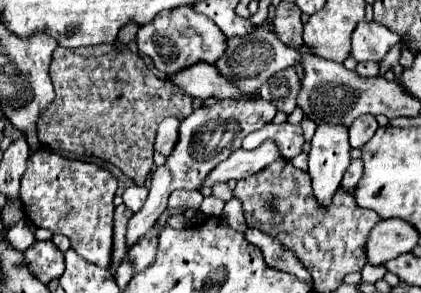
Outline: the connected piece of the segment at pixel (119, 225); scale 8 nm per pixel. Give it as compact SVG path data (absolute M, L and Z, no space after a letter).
M124 204L115 208L114 211L114 252L112 252L112 268L110 272L114 274L118 262L124 256L124 248L126 248L126 224L132 218L133 212L129 210Z

